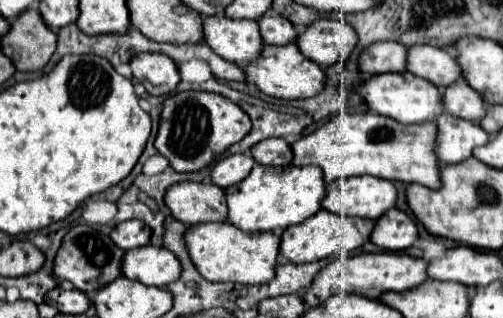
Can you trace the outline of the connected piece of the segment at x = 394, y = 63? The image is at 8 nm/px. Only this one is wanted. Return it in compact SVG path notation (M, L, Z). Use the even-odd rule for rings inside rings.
M376 41L358 55L360 73L400 73L406 69L406 47L396 41Z

